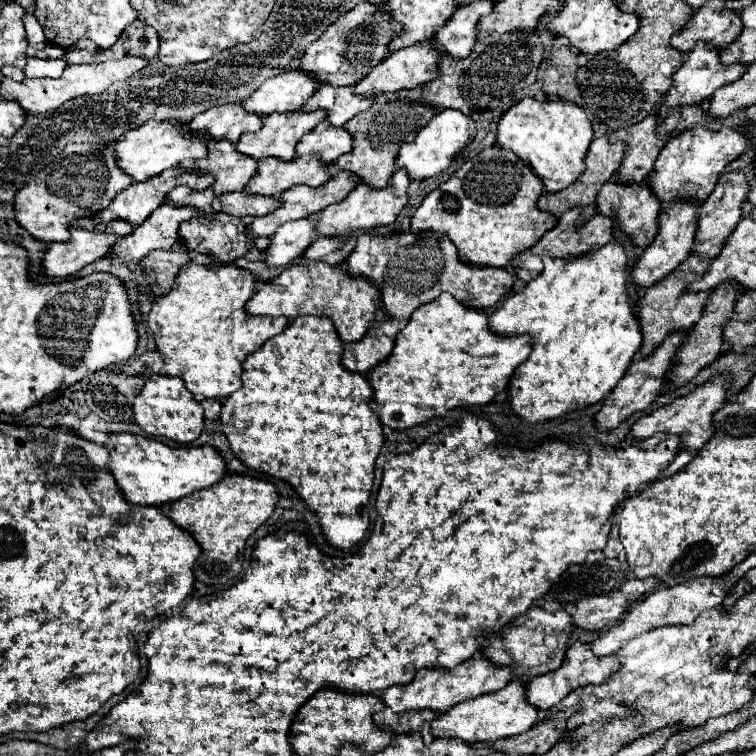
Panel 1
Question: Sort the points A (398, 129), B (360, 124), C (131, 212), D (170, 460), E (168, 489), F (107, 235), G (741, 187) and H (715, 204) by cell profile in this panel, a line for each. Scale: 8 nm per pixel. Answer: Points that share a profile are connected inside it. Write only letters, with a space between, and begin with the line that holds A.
A B
C
D E
F
G H

